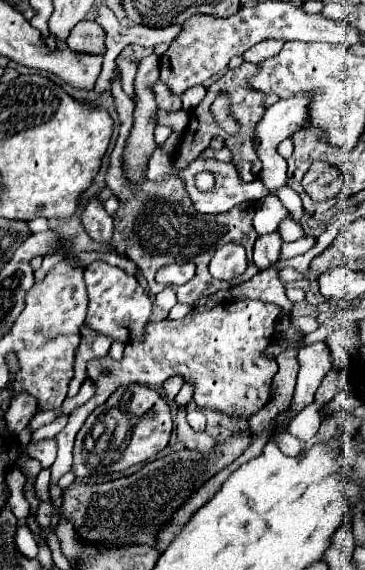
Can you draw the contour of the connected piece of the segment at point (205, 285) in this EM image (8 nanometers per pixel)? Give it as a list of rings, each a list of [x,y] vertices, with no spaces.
[[[119,80],[113,82],[113,96],[117,100],[117,114],[121,120],[121,128],[119,128],[117,144],[109,156],[109,172],[107,172],[105,180],[107,180],[107,186],[119,196],[121,208],[115,218],[115,232],[113,232],[111,246],[117,252],[127,254],[135,264],[139,264],[139,268],[143,270],[143,274],[149,282],[151,294],[157,294],[165,288],[163,284],[159,284],[155,280],[155,272],[161,266],[167,266],[171,262],[193,262],[197,266],[195,276],[187,284],[175,286],[177,302],[189,304],[189,306],[195,306],[195,302],[201,300],[203,296],[217,292],[217,280],[211,278],[211,274],[209,274],[209,262],[211,262],[213,252],[227,242],[239,242],[241,246],[245,246],[248,258],[246,271],[233,283],[241,284],[251,279],[259,272],[253,263],[253,242],[257,238],[257,232],[253,228],[255,204],[253,202],[239,204],[223,214],[199,214],[199,212],[195,212],[179,178],[169,178],[167,182],[149,182],[145,178],[141,184],[131,186],[127,182],[127,178],[121,174],[121,154],[123,154],[123,146],[125,146],[125,140],[127,140],[131,124],[133,124],[133,106],[135,104],[123,92]]]

